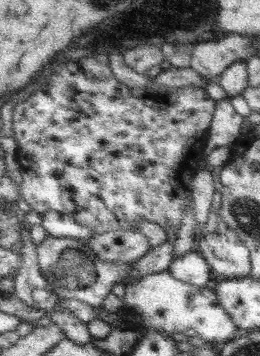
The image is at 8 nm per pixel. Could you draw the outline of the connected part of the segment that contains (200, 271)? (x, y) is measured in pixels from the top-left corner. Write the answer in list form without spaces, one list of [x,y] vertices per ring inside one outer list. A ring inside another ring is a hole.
[[[199,251],[188,252],[180,257],[175,257],[167,272],[186,283],[197,287],[205,287],[213,279],[210,274],[211,265]]]

